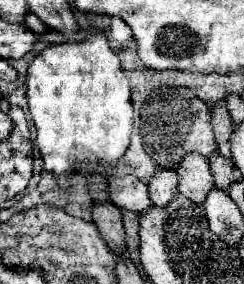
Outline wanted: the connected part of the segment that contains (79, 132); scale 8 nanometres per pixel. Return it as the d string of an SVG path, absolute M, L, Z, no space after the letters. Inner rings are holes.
M103 32L93 34L79 44L59 44L45 48L29 66L27 72L27 102L29 114L37 128L37 148L47 172L55 176L71 176L85 164L115 166L129 148L133 128L133 106L129 80L123 74L117 54L109 48Z

